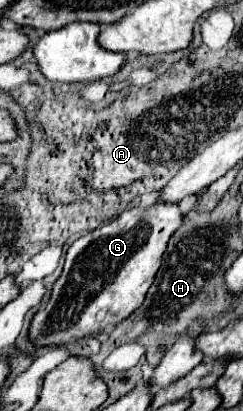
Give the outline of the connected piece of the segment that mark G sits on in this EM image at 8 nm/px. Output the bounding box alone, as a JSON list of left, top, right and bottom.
[30,202,184,344]

